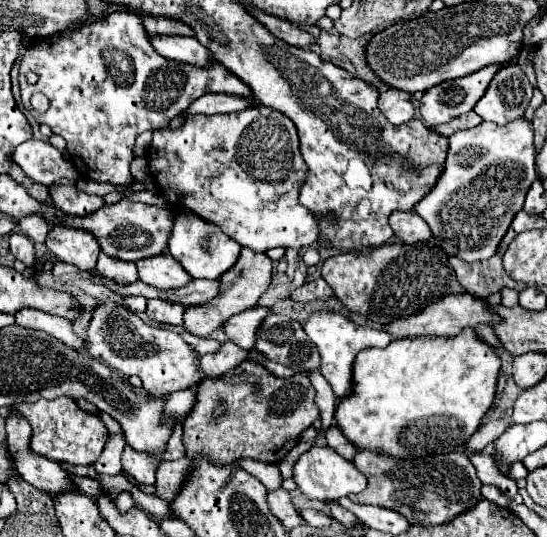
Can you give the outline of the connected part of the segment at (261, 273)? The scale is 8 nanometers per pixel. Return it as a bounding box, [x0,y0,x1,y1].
[185,248,273,336]

